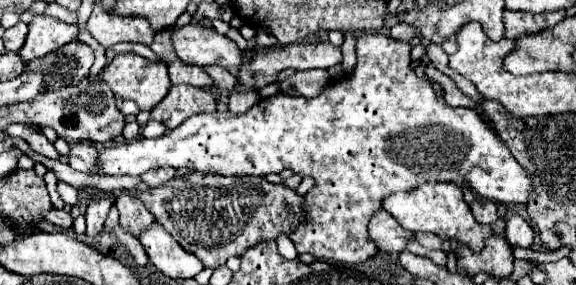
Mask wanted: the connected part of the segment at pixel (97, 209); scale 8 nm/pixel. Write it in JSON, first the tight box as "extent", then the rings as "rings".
{"extent":[86,193,114,237],"rings":[[[112,193],[110,195],[102,195],[98,199],[92,199],[88,203],[88,207],[86,207],[86,227],[88,227],[86,233],[90,237],[100,233],[100,229],[104,225],[104,219],[106,219],[106,215],[108,215],[112,205],[114,205],[114,195]]]}

